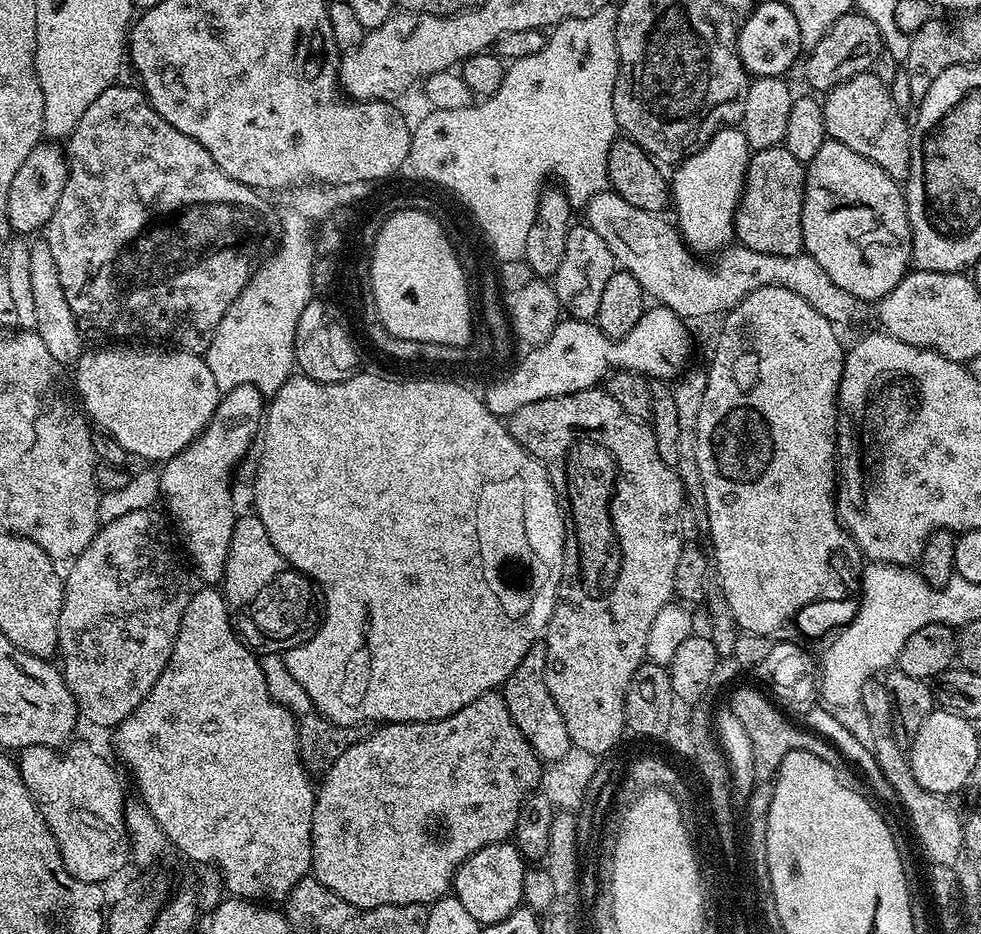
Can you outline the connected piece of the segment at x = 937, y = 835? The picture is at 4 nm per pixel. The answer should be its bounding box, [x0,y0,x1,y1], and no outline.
[859,678,964,867]

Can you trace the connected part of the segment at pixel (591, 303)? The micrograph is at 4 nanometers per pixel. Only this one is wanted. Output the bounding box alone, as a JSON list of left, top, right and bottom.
[554,226,617,321]

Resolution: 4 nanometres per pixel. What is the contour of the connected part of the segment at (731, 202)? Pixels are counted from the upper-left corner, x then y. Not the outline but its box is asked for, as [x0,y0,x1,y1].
[670,127,750,253]

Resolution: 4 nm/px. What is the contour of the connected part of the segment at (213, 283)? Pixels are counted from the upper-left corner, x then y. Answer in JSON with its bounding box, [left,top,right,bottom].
[46,86,272,354]

